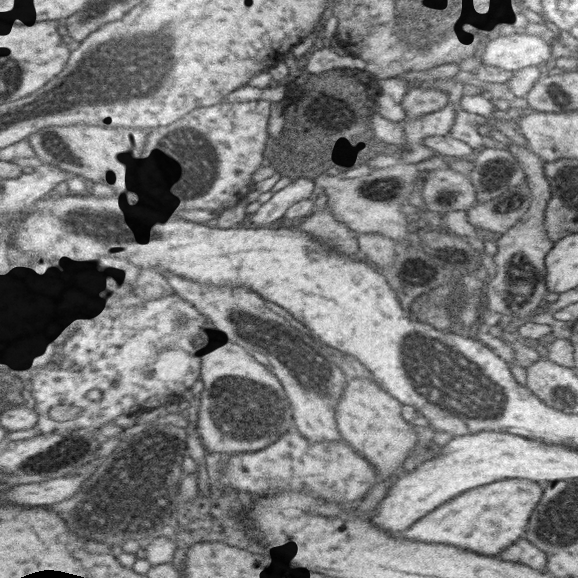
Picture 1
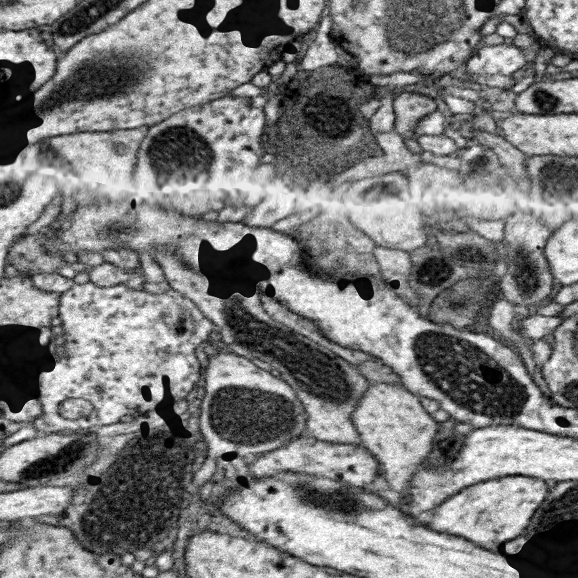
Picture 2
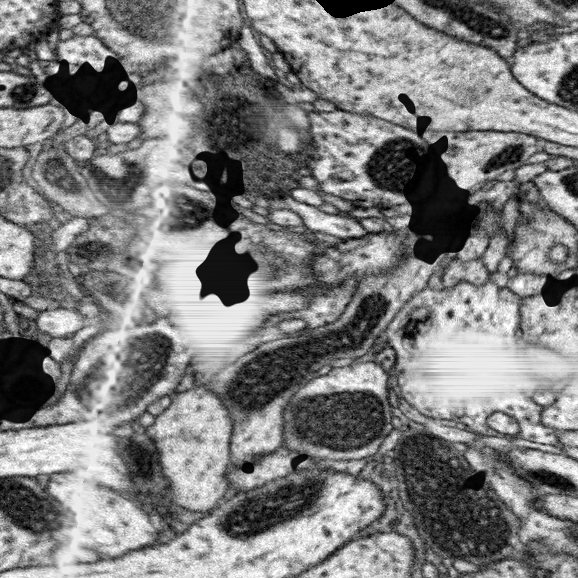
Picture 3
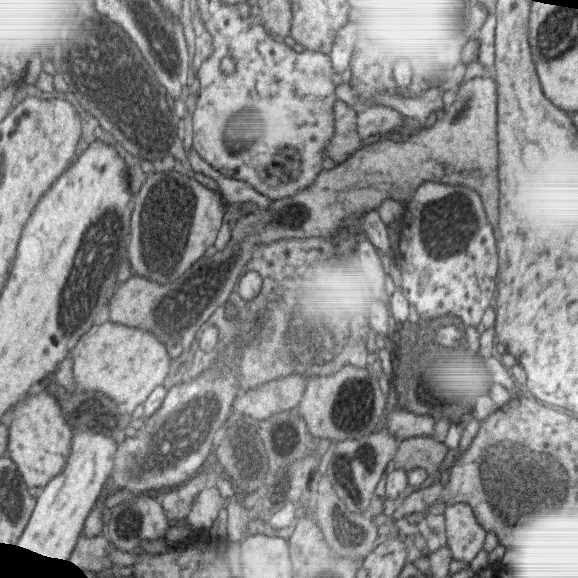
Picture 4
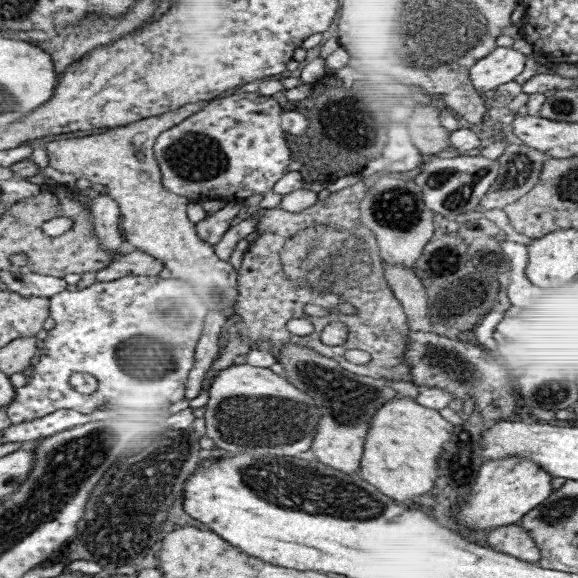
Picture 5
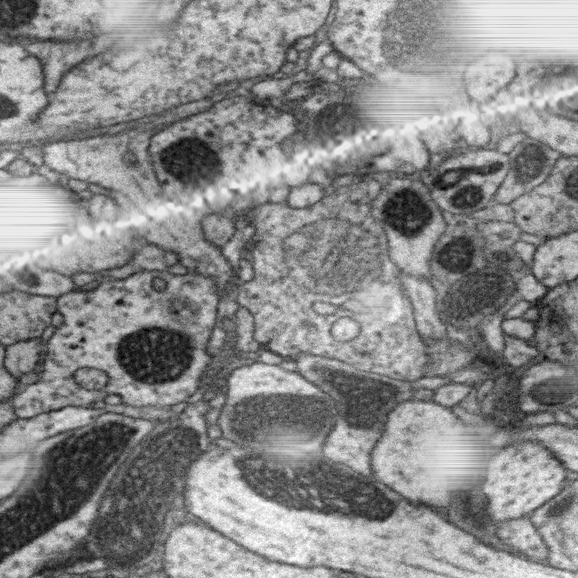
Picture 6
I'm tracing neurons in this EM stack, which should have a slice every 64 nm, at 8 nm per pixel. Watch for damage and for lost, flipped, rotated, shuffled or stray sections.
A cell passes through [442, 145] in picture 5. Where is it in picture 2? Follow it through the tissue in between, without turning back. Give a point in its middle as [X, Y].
[409, 108]

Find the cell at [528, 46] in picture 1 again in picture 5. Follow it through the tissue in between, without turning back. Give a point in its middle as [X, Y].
[503, 65]

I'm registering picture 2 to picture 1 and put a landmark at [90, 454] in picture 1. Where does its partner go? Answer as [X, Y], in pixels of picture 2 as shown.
[99, 454]

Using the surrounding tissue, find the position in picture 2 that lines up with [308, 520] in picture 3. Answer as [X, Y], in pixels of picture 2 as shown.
[286, 511]

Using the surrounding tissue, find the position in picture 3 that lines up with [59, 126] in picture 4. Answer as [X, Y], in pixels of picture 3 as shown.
[395, 553]

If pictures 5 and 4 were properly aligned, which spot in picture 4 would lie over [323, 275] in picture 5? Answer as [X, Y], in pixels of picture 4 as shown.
[301, 319]

